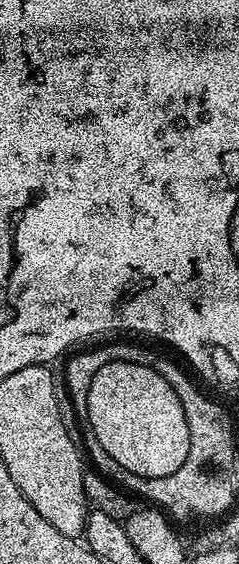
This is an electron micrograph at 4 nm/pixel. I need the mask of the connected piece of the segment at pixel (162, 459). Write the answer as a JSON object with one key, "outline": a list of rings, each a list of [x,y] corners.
{"outline":[[[119,359],[110,365],[102,365],[98,373],[94,373],[94,381],[90,381],[90,389],[84,397],[86,408],[86,426],[94,429],[94,437],[122,465],[122,469],[130,469],[130,473],[138,473],[138,477],[161,479],[170,477],[170,473],[178,473],[182,469],[182,461],[186,461],[186,453],[190,453],[190,429],[186,421],[186,413],[182,409],[182,401],[178,401],[178,393],[155,371],[143,361]]]}

